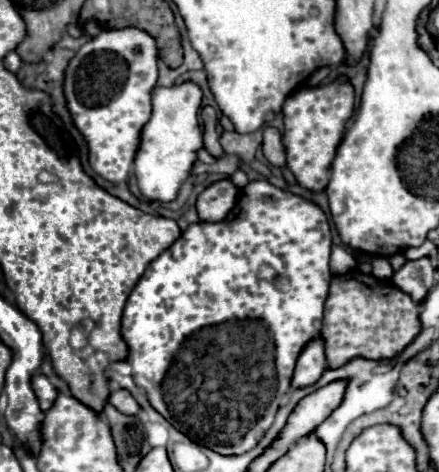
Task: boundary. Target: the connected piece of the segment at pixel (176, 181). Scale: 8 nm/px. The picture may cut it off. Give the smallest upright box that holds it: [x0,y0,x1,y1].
[134,81,202,201]

